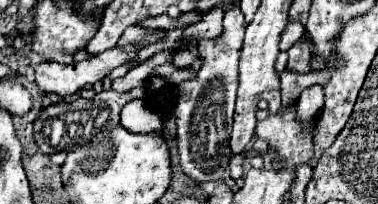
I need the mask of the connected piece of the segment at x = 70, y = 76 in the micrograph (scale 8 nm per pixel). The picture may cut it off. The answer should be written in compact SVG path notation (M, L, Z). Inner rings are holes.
M128 45L128 47L112 47L104 53L100 53L98 57L90 57L86 61L80 61L80 63L72 63L72 65L60 65L56 61L44 61L44 59L38 59L40 63L36 65L36 85L40 89L40 93L56 93L60 97L68 97L68 95L74 95L76 91L84 89L86 85L94 85L96 81L102 81L106 75L110 75L112 69L124 65L124 63L130 63L138 57L138 49L136 45Z

